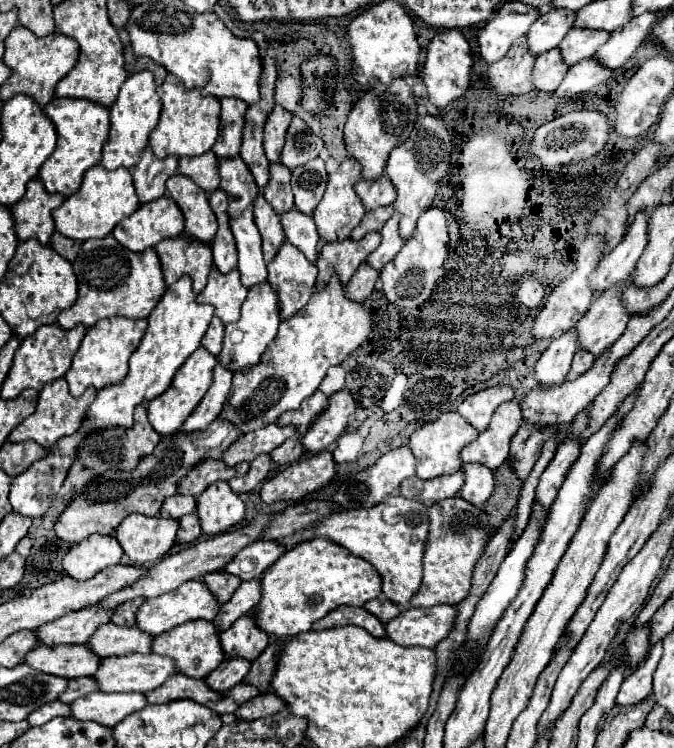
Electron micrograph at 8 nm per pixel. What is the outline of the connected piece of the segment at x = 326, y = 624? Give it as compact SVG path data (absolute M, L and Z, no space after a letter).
M350 605L334 609L332 613L328 613L328 617L316 621L316 625L312 625L312 629L322 631L322 629L332 629L332 627L344 627L344 625L358 625L374 637L386 635L384 625L380 623L380 619L376 615L366 611L364 607L350 607Z

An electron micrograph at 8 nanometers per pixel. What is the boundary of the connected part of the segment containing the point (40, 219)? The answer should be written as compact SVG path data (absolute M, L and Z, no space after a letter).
M32 179L28 183L26 195L10 207L16 221L18 239L36 239L40 245L48 245L56 229L52 211L62 203L64 197L60 197L60 193L48 193L40 179Z

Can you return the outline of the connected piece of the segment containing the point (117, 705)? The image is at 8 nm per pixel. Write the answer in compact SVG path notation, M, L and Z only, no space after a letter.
M88 693L88 697L82 697L80 701L72 703L72 715L76 719L90 719L98 721L102 725L118 725L124 717L144 709L148 705L148 699L144 693Z

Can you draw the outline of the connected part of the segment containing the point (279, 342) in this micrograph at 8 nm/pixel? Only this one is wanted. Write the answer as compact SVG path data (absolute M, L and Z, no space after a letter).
M332 275L330 283L312 295L312 303L308 303L306 309L296 313L292 321L280 323L278 335L260 361L234 375L232 393L220 417L230 419L242 429L242 433L276 423L284 411L300 409L300 403L318 389L326 369L340 365L362 341L368 339L370 331L372 317L364 303L348 299L342 281Z

